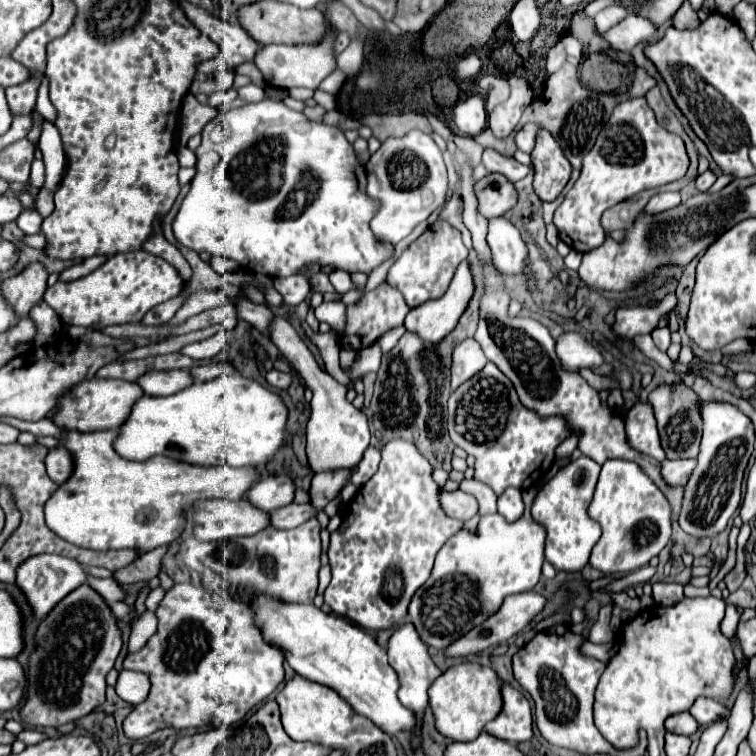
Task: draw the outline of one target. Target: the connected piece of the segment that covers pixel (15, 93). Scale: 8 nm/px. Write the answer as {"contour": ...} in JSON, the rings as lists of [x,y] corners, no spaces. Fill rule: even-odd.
{"contour":[[[32,73],[32,81],[26,81],[22,85],[14,85],[14,87],[6,89],[8,107],[10,107],[12,113],[30,113],[30,111],[34,111],[40,79],[42,79],[40,73]]]}

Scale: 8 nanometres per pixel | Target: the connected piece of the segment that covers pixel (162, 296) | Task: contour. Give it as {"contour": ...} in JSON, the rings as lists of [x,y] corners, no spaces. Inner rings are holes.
{"contour":[[[136,251],[136,253],[122,253],[122,255],[118,253],[110,259],[106,259],[106,263],[100,265],[96,271],[92,271],[88,277],[76,279],[72,283],[58,281],[56,285],[46,289],[44,301],[62,317],[62,321],[66,325],[82,325],[82,327],[102,329],[102,327],[120,325],[126,321],[140,321],[152,307],[176,297],[182,291],[182,287],[184,287],[184,279],[180,277],[180,273],[176,271],[174,265],[170,265],[168,261],[164,261],[162,257],[156,257],[152,253]]]}

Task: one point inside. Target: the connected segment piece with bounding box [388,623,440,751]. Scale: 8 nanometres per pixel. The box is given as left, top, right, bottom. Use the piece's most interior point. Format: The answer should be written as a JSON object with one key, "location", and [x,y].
{"location":[408,656]}

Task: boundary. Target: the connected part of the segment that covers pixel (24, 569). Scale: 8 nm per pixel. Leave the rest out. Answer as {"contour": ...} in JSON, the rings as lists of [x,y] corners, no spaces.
{"contour":[[[48,553],[30,557],[28,561],[24,561],[16,577],[16,585],[26,595],[26,601],[32,607],[32,613],[36,619],[44,617],[60,599],[64,599],[70,591],[74,591],[82,583],[86,583],[86,571],[78,561],[72,561],[62,555],[48,555]]]}

